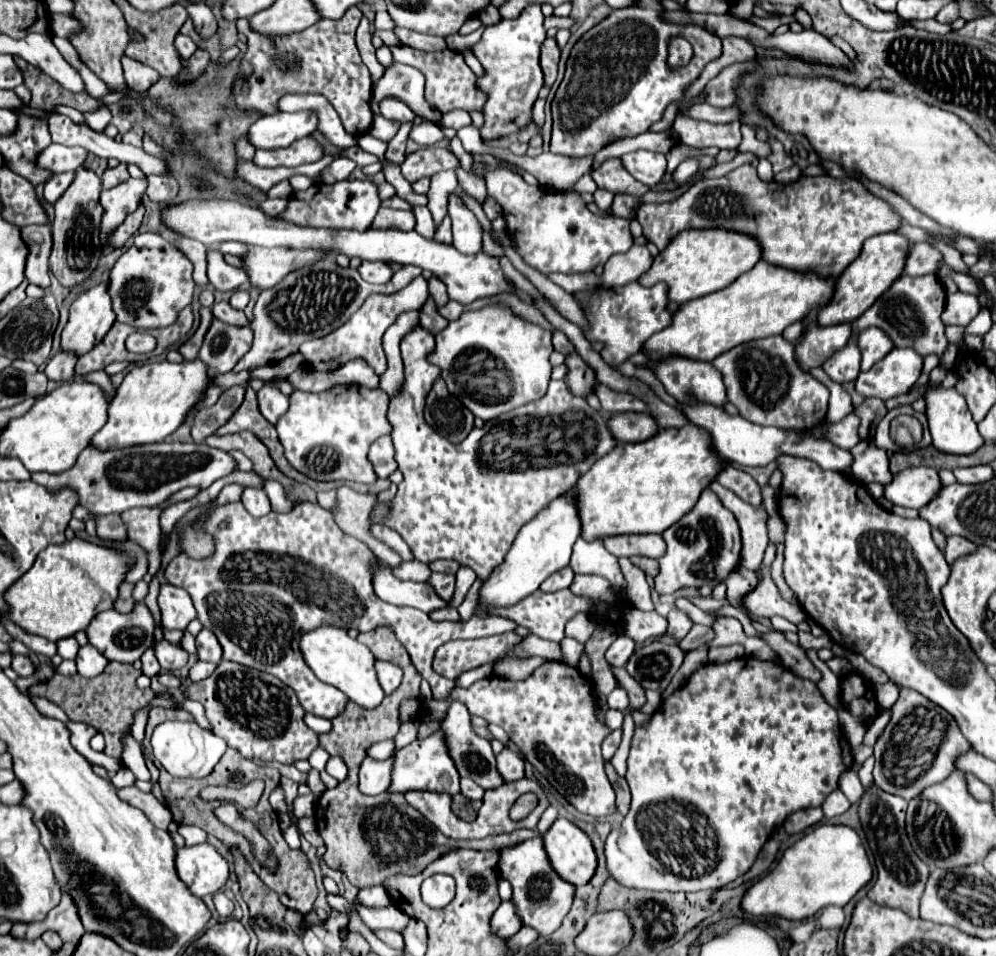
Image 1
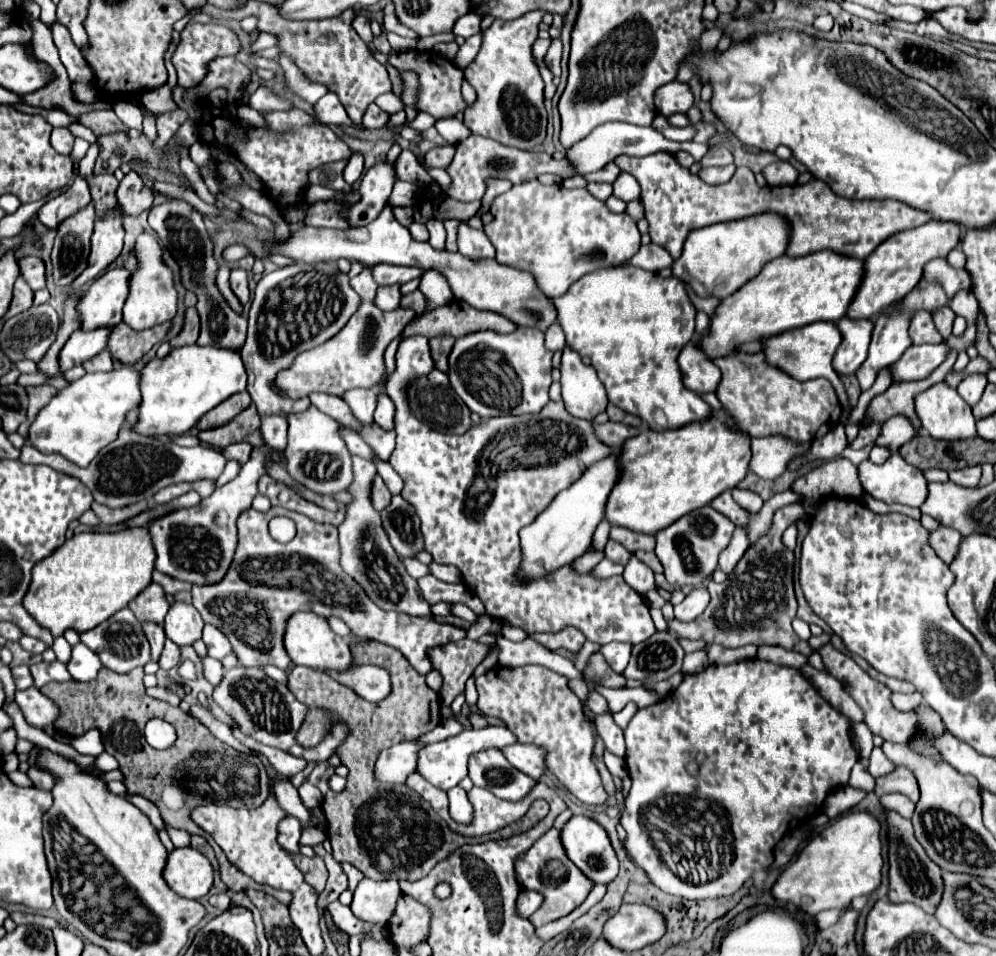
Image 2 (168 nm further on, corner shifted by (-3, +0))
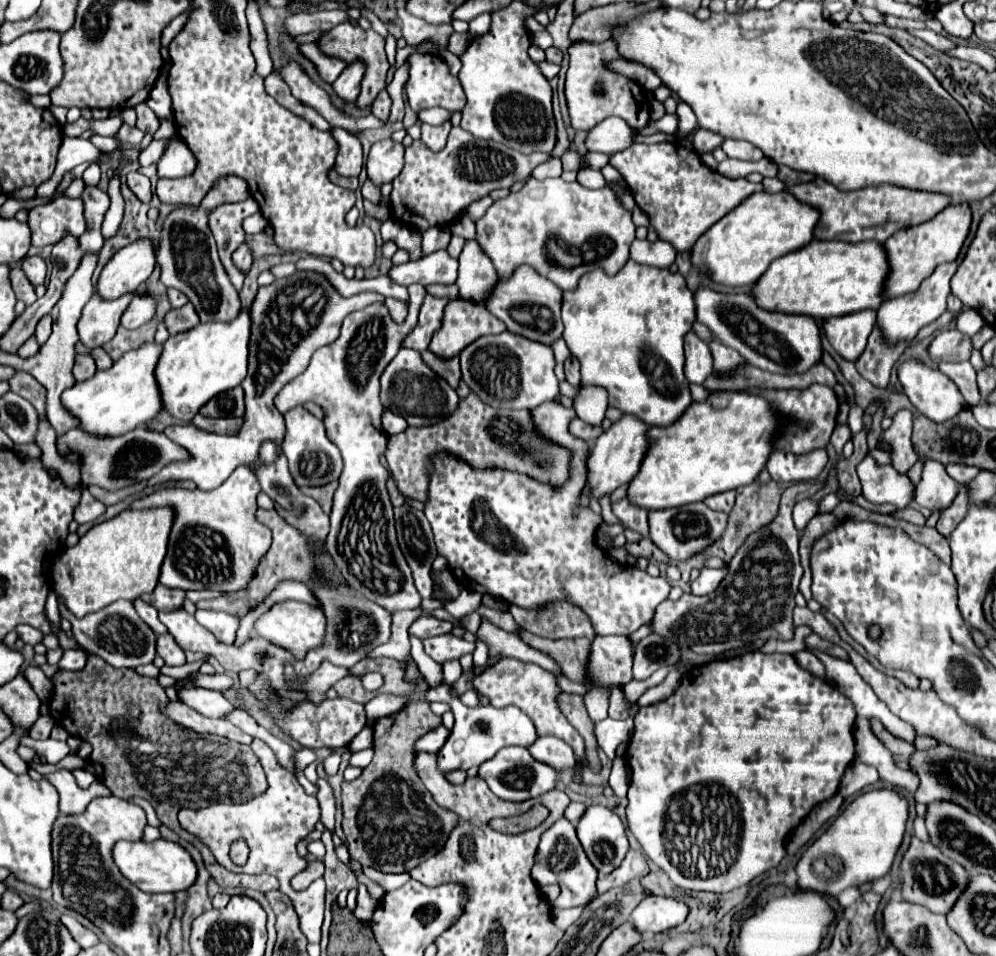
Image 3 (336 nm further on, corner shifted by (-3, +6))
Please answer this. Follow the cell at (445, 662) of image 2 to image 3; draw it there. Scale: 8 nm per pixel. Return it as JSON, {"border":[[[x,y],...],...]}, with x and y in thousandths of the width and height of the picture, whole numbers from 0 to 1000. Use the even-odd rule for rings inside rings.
{"border":[[[448,662],[448,664],[442,664],[442,666],[426,668],[426,681],[438,694],[446,694],[450,689],[462,689],[466,683],[474,683],[476,673],[470,673],[470,671],[462,668],[462,666],[456,666],[452,662]]]}

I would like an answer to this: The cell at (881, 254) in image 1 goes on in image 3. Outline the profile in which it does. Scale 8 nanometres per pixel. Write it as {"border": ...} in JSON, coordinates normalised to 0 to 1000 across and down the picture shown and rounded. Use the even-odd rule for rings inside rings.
{"border":[[[962,212],[962,214],[952,214],[948,221],[944,221],[938,229],[924,233],[920,237],[902,242],[892,250],[890,263],[892,263],[892,273],[894,273],[894,288],[892,288],[892,298],[890,298],[890,311],[900,311],[900,309],[910,309],[916,306],[924,300],[924,296],[936,288],[936,283],[946,277],[960,273],[976,235],[976,221],[972,212]]]}

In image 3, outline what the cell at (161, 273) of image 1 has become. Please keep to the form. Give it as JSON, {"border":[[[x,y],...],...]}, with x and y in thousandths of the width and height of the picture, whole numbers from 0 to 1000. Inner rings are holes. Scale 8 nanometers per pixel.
{"border":[[[145,309],[141,313],[135,313],[129,319],[129,323],[124,325],[120,340],[124,344],[139,344],[155,332],[155,325],[157,325],[157,315],[153,313],[153,309]]]}

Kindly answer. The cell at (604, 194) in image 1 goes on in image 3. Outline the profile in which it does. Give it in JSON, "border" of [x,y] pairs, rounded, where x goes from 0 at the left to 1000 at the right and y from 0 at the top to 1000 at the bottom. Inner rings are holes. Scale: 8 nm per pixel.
{"border":[[[584,177],[584,179],[580,179],[580,187],[578,189],[584,196],[588,196],[588,198],[602,198],[602,196],[608,194],[604,181],[596,179],[596,177]]]}

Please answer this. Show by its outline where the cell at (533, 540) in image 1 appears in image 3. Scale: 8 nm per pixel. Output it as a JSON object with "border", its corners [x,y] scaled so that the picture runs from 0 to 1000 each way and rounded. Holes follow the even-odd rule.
{"border":[[[627,434],[622,440],[614,442],[614,447],[598,459],[598,465],[590,480],[592,505],[584,514],[584,528],[590,528],[592,518],[600,522],[602,518],[614,516],[624,505],[631,505],[637,501],[637,497],[643,491],[643,484],[651,472],[651,457],[649,457],[651,449],[653,449],[651,442],[645,442],[637,434]]]}

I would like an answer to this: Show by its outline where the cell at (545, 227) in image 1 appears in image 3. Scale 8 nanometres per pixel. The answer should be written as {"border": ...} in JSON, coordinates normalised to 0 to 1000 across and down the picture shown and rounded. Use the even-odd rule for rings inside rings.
{"border":[[[536,185],[530,187],[530,191],[522,198],[512,202],[508,208],[500,208],[494,212],[494,217],[488,221],[486,227],[478,231],[478,254],[482,260],[492,269],[500,283],[500,292],[510,292],[518,279],[532,277],[540,283],[540,288],[552,292],[562,302],[576,302],[582,288],[594,283],[594,281],[606,281],[610,288],[616,288],[622,283],[622,279],[631,273],[631,260],[637,252],[639,235],[635,233],[635,225],[627,214],[620,210],[620,206],[610,198],[586,198],[582,191],[568,191],[562,185],[560,187],[546,187],[540,189]]]}

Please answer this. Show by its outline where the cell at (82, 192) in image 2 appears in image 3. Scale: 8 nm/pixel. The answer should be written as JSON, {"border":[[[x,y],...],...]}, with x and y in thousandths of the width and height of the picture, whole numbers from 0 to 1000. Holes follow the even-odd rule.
{"border":[[[62,204],[48,214],[30,219],[28,237],[34,258],[54,256],[66,246],[80,248],[86,240],[84,214],[80,208],[64,208]]]}

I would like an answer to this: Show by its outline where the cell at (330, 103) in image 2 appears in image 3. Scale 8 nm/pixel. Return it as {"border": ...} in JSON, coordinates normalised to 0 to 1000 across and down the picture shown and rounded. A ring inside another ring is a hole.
{"border":[[[357,62],[355,66],[351,66],[351,70],[347,70],[335,87],[337,99],[343,101],[345,106],[357,106],[357,101],[361,99],[361,87],[363,87],[365,74],[367,74],[365,64]]]}

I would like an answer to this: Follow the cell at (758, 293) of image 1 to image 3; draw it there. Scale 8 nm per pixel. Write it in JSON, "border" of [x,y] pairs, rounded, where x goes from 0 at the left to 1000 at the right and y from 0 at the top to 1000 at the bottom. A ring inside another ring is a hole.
{"border":[[[817,250],[805,260],[779,271],[759,296],[755,309],[759,311],[759,317],[771,325],[831,334],[865,323],[882,323],[890,315],[888,302],[892,288],[892,267],[882,252],[849,254]]]}

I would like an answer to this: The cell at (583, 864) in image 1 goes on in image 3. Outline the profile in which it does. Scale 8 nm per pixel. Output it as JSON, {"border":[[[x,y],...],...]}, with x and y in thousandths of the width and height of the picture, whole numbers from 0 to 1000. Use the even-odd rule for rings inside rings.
{"border":[[[592,842],[578,869],[590,899],[602,913],[614,913],[633,888],[622,855],[606,842]]]}

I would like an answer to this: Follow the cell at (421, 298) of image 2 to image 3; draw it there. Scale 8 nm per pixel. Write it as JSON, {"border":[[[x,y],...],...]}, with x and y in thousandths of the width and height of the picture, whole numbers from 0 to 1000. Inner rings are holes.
{"border":[[[388,311],[388,313],[386,313],[386,319],[390,321],[390,325],[392,325],[392,329],[394,329],[394,334],[396,334],[398,338],[404,338],[404,336],[408,334],[408,327],[410,327],[410,319],[408,319],[408,317]]]}

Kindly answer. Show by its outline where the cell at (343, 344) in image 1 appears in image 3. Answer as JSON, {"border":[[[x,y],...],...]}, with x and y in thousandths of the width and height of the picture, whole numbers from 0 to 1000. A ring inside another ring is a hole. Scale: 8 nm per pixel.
{"border":[[[371,319],[363,325],[355,325],[345,334],[341,353],[317,367],[309,386],[293,396],[275,417],[281,432],[305,422],[323,426],[327,455],[341,470],[345,482],[331,537],[327,576],[351,614],[365,620],[369,627],[376,627],[376,631],[390,635],[390,639],[422,635],[422,622],[416,614],[412,593],[398,566],[394,526],[388,512],[392,497],[382,484],[382,476],[390,465],[390,453],[384,449],[382,436],[386,426],[380,417],[382,392],[400,369],[414,342],[416,338],[398,340],[386,319]]]}

